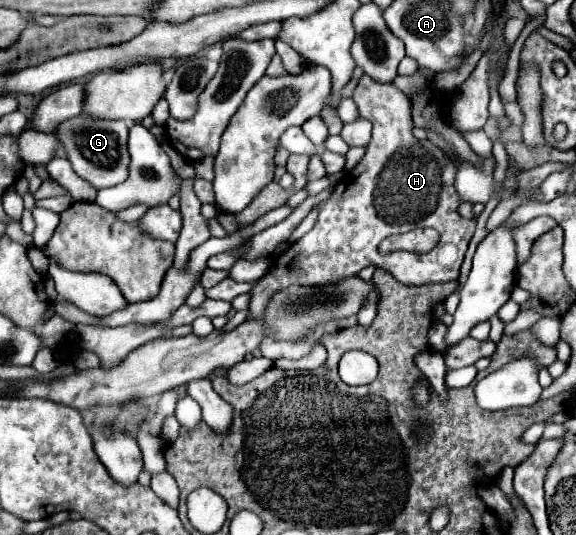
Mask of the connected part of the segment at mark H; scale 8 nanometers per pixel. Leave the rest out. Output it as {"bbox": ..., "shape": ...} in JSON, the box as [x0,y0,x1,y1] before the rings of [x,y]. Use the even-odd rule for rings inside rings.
{"bbox":[250,75,476,319],"shape":[[[362,75],[352,99],[360,117],[372,123],[372,141],[362,161],[334,185],[334,191],[324,203],[318,203],[318,219],[314,227],[284,251],[272,269],[252,289],[250,311],[256,319],[264,315],[268,299],[290,285],[316,287],[330,285],[352,277],[364,267],[382,267],[406,285],[428,285],[456,281],[464,253],[474,235],[476,223],[458,215],[460,195],[454,189],[456,165],[452,159],[432,145],[412,137],[410,97],[396,85],[382,85]],[[416,227],[432,227],[440,233],[440,245],[424,255],[408,251],[392,251],[382,255],[378,251],[382,239]]]}

